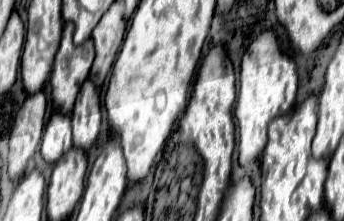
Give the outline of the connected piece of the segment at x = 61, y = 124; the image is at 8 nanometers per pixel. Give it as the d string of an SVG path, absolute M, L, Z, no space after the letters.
M55 111L43 131L41 155L47 163L55 163L71 147L71 115Z

